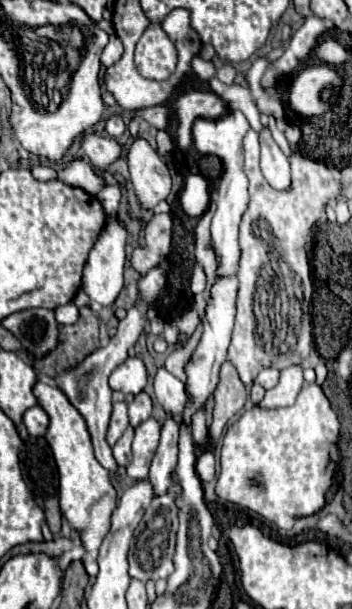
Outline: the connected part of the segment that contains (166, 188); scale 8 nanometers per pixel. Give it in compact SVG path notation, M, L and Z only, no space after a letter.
M136 139L128 151L130 179L142 209L154 209L170 193L172 179L160 155L144 141Z

